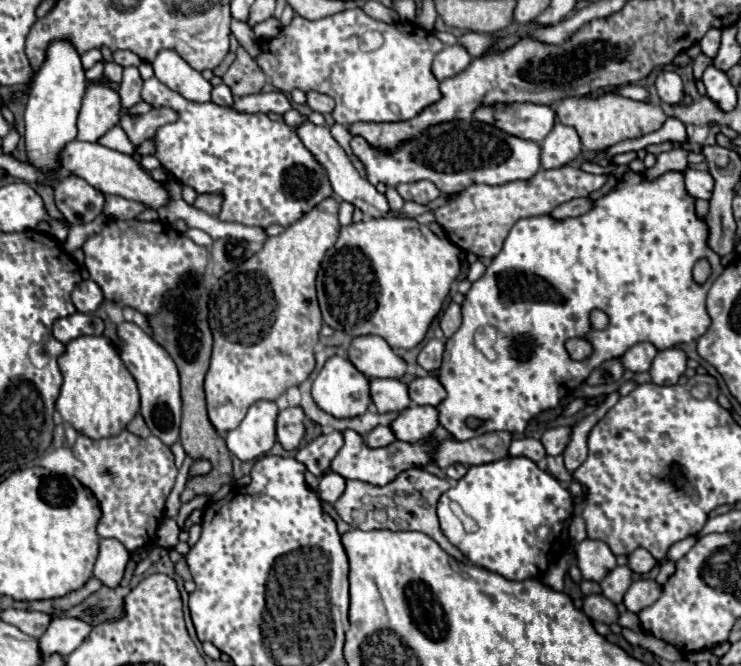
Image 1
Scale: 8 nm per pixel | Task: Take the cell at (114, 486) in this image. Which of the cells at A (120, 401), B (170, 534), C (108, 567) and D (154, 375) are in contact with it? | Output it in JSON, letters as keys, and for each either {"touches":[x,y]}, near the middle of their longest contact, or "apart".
{"A":{"touches":[102,437]},"B":{"touches":[157,530]},"C":{"touches":[119,541]},"D":{"touches":[160,440]}}

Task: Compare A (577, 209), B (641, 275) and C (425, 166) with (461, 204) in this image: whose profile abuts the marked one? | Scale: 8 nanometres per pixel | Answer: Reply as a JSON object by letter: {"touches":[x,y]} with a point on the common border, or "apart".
{"A":{"touches":[567,201]},"B":{"touches":[513,225]},"C":{"touches":[493,184]}}

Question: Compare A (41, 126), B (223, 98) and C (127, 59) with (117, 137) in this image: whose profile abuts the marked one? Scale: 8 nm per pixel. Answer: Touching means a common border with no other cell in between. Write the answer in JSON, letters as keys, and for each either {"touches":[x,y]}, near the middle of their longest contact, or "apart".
{"A":"apart","B":"apart","C":"apart"}

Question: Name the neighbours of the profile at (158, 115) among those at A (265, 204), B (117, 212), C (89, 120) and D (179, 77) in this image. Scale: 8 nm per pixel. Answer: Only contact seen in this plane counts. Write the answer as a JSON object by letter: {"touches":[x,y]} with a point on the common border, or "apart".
{"A":{"touches":[166,123]},"B":"apart","C":{"touches":[118,116]},"D":"apart"}

